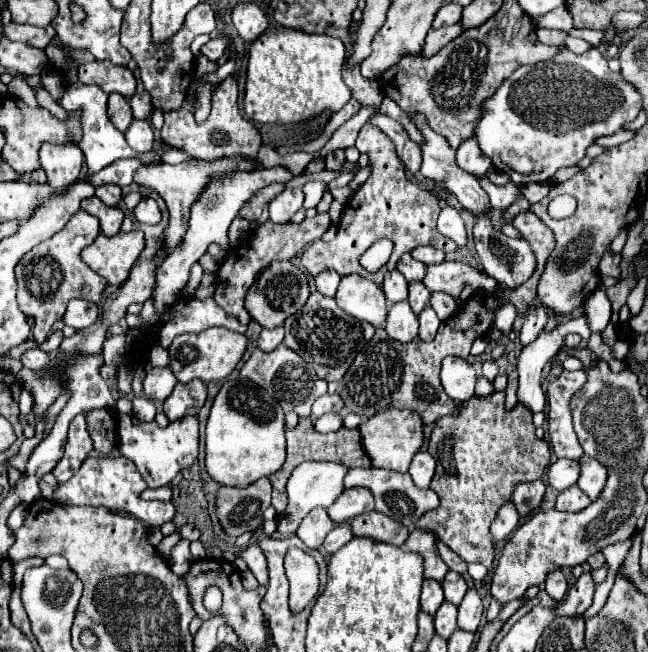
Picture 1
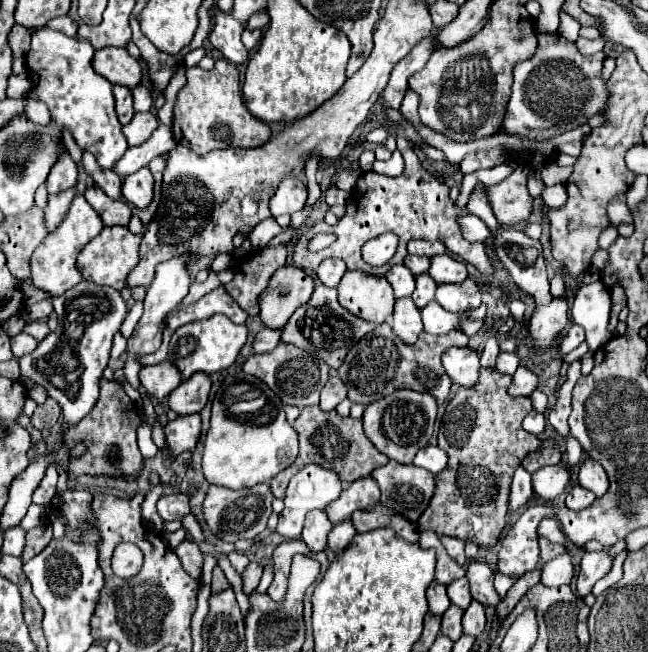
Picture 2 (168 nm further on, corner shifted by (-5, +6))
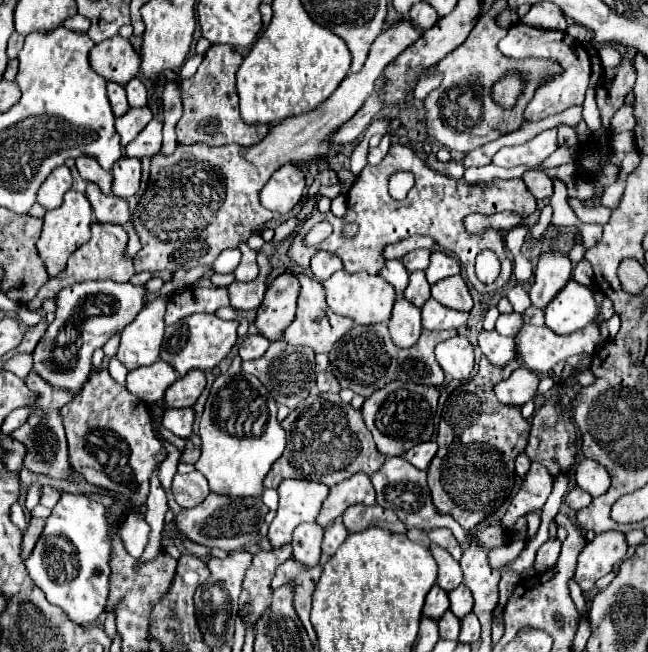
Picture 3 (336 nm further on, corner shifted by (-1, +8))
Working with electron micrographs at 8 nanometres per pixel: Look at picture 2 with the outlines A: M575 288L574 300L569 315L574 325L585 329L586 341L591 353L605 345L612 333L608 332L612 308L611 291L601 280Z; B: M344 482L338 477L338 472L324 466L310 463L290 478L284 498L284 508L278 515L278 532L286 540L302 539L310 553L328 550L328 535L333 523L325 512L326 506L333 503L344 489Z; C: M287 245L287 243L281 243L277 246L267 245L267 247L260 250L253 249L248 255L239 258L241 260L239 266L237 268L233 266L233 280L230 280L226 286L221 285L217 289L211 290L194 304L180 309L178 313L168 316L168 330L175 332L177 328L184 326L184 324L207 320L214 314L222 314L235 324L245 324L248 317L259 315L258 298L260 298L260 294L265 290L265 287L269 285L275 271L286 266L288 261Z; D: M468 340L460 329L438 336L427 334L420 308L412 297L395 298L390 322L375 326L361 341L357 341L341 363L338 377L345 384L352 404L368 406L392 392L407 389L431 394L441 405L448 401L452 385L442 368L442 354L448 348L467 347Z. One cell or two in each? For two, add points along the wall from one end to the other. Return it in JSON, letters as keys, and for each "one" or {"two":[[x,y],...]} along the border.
{"A":"one","B":{"two":[[324,509],[312,509],[305,516],[299,535],[300,538]]},"C":{"two":[[224,286],[227,293],[248,316]]},"D":{"two":[[390,321],[392,331],[407,343],[413,343],[423,331]]}}

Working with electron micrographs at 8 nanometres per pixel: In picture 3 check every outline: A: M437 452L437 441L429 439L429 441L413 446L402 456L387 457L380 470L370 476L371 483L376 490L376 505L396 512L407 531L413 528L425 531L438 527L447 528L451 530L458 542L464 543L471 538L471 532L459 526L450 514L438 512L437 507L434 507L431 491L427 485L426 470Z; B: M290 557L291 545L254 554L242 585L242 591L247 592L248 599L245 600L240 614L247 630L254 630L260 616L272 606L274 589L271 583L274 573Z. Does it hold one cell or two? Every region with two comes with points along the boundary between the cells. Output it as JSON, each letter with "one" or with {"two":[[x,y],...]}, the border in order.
{"A":{"two":[[402,456],[418,469],[425,471]]},"B":"one"}

